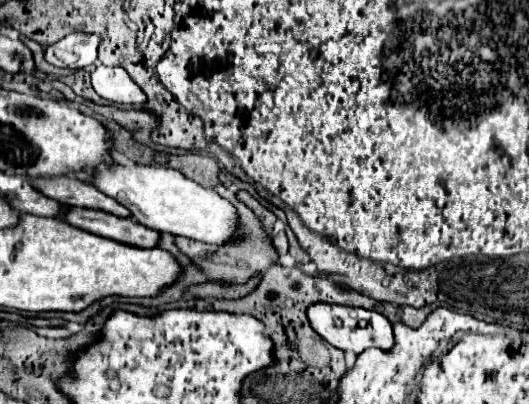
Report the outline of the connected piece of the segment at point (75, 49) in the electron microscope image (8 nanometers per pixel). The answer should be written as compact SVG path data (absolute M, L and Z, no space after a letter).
M71 34L45 48L45 60L57 68L85 68L97 60L99 36Z

